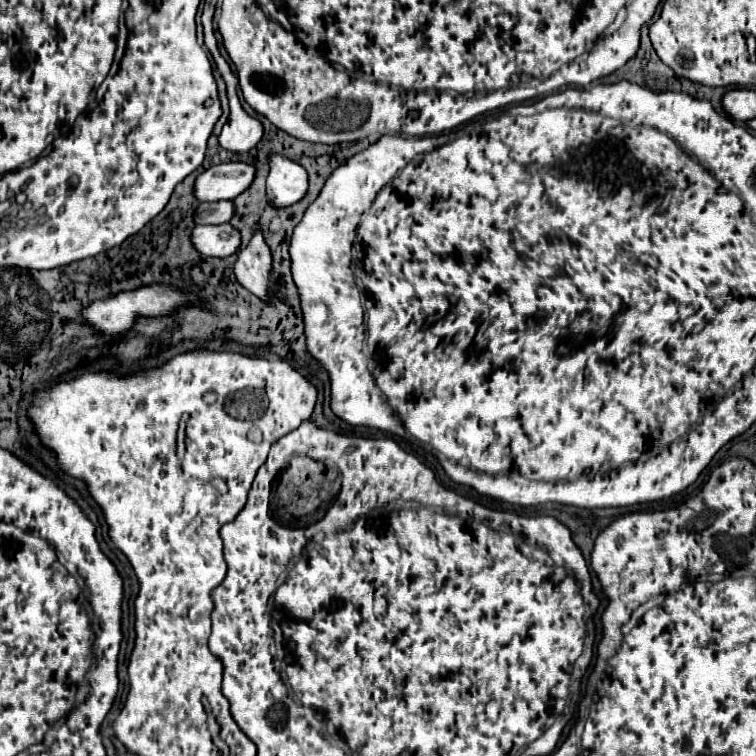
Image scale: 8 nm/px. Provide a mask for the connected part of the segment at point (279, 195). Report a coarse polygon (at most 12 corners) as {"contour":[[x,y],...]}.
{"contour":[[269,154],[267,198],[295,204],[307,194],[307,172]]}

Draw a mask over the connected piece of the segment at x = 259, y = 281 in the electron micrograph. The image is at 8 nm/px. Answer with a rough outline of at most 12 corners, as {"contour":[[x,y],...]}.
{"contour":[[261,230],[239,252],[237,282],[271,302],[273,256]]}

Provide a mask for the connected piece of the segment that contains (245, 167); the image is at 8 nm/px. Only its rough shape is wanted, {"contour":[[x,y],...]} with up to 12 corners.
{"contour":[[217,164],[195,178],[201,202],[233,200],[253,182],[255,168]]}

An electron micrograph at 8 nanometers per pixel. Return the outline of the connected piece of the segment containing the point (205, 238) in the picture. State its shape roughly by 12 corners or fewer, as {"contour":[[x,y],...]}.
{"contour":[[231,224],[195,226],[191,242],[203,256],[239,250]]}

